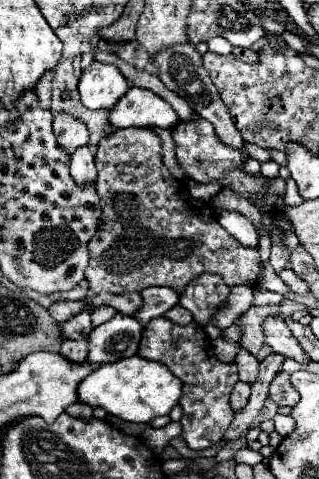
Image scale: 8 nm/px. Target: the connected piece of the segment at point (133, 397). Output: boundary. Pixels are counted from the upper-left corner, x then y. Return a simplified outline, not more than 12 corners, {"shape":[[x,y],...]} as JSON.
{"shape":[[129,357],[79,383],[79,403],[149,423],[179,403],[163,363]]}

